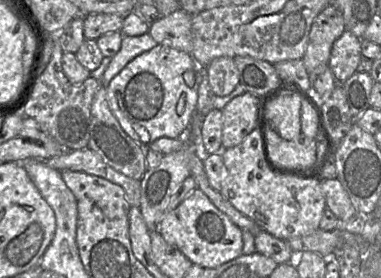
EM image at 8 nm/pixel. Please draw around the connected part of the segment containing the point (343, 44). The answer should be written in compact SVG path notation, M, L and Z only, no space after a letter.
M345 30L332 46L328 68L336 80L343 83L357 72L361 58L361 38Z

